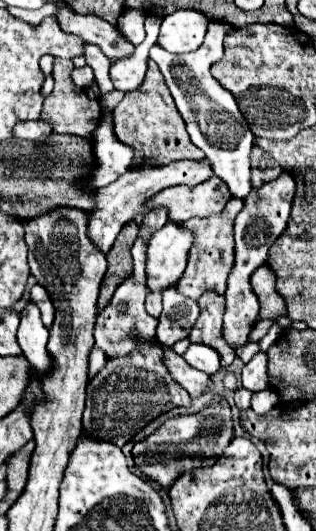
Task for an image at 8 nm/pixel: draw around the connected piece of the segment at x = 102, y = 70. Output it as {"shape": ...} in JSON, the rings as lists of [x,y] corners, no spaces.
{"shape":[[[85,45],[83,49],[83,55],[87,59],[87,65],[93,69],[95,73],[95,81],[99,83],[99,89],[101,89],[101,95],[113,91],[113,83],[109,81],[109,67],[111,67],[111,61],[101,53],[101,49],[97,45]]]}

